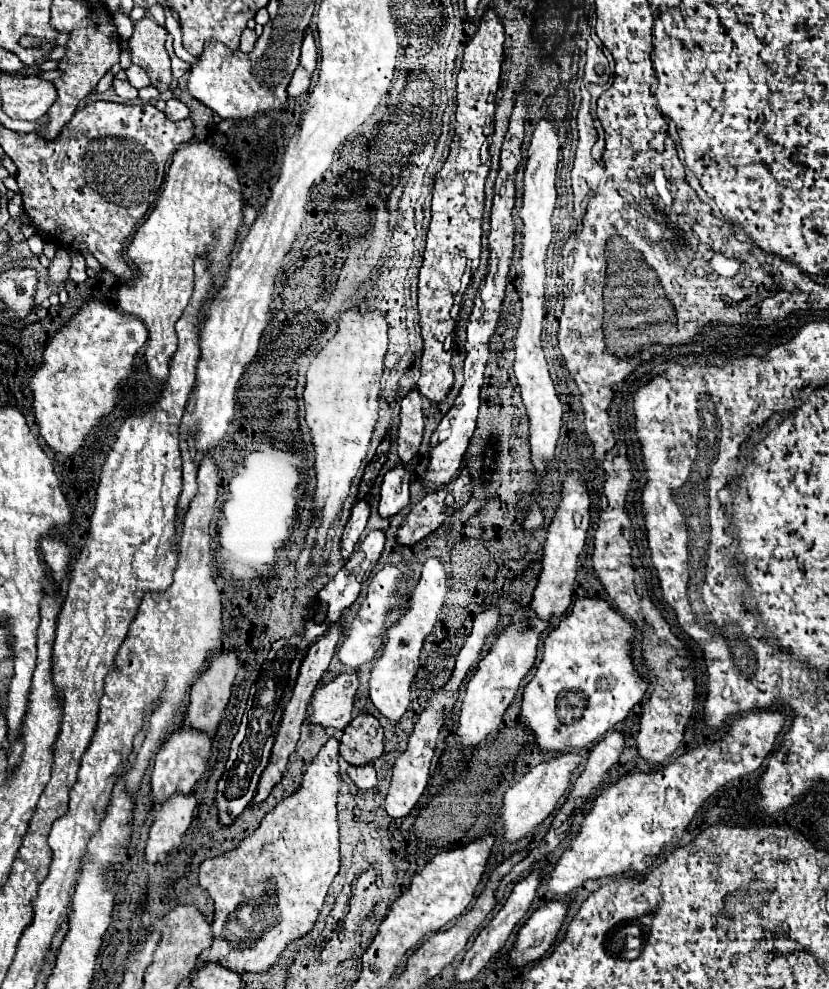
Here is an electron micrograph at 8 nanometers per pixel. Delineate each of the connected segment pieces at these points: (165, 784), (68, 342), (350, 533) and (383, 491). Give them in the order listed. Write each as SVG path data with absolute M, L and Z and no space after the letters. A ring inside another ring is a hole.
M180 727L178 731L172 731L154 757L154 771L152 771L152 799L154 799L154 803L164 803L176 791L190 793L192 787L196 785L196 781L206 771L206 763L210 759L210 749L212 749L212 739L208 733L204 733L200 729Z
M98 299L88 301L74 317L70 317L70 321L60 331L56 331L56 335L48 341L44 349L44 361L30 377L36 423L40 427L40 435L44 437L44 441L52 451L70 459L84 453L86 439L92 437L94 427L98 427L102 419L112 415L112 411L118 407L118 393L122 381L130 377L134 359L138 351L146 345L146 341L148 341L148 329L138 317L120 313L108 303L102 303Z
M358 501L352 509L352 515L344 527L344 533L342 533L342 539L340 539L340 551L342 551L342 559L346 561L352 551L354 551L354 545L360 537L360 533L364 531L366 523L368 523L368 515L370 515L370 507L366 501Z
M398 465L386 473L380 487L380 505L378 505L380 517L392 517L408 505L408 499L410 499L408 487L410 487L408 465Z

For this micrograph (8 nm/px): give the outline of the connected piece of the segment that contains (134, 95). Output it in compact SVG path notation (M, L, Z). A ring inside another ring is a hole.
M114 79L112 87L114 87L116 95L118 95L118 97L122 97L122 99L126 99L126 101L136 101L136 99L138 99L138 91L136 91L132 85L128 85L128 81Z

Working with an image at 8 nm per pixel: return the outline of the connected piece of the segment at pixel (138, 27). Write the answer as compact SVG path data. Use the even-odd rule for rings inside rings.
M142 17L140 21L134 21L134 33L128 41L132 63L148 73L152 85L160 93L168 91L172 81L170 57L164 49L166 35L168 35L166 27L158 25L150 17Z

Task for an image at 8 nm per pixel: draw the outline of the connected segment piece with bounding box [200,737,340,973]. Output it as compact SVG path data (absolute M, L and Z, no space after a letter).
M332 737L322 751L304 765L302 785L276 805L262 821L258 831L246 837L240 847L206 859L200 865L200 887L210 893L216 903L214 911L214 939L210 955L202 953L202 959L220 959L222 945L234 945L234 971L268 971L284 951L284 947L296 937L304 937L316 923L316 917L324 905L324 897L338 873L340 867L340 839L338 839L338 813L336 813L336 795L338 795L340 775L338 775L338 741Z

